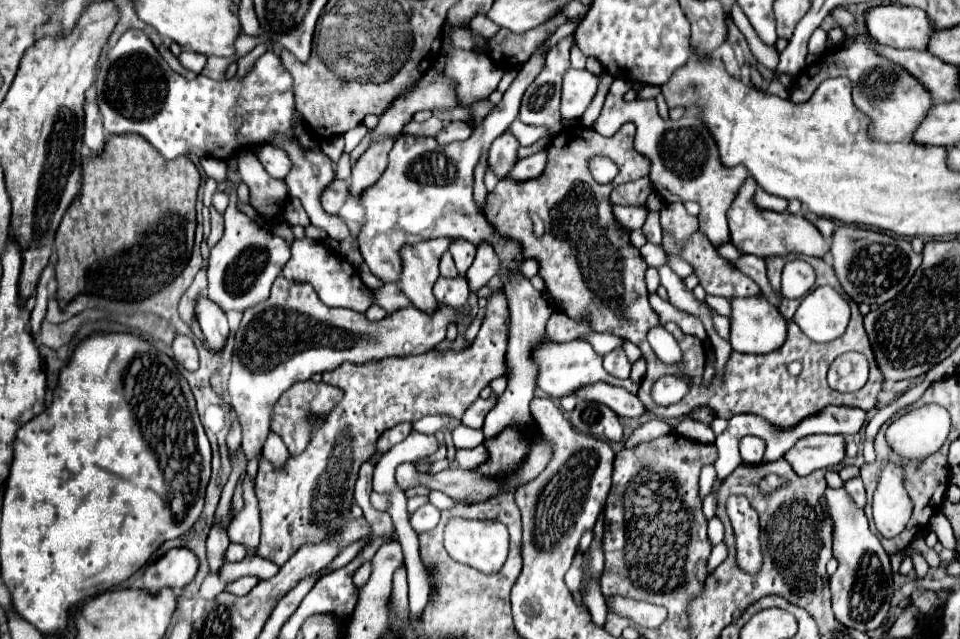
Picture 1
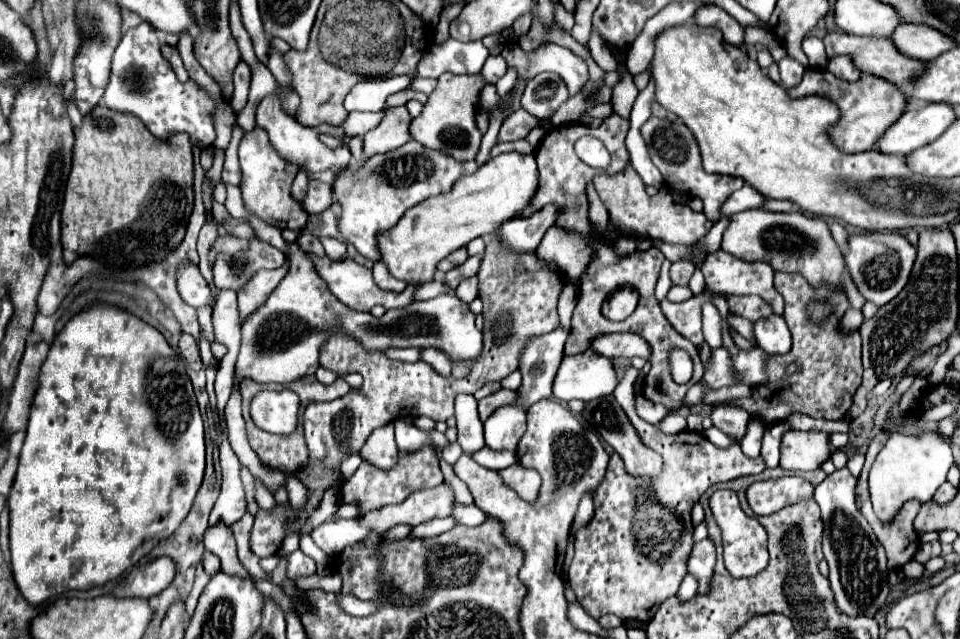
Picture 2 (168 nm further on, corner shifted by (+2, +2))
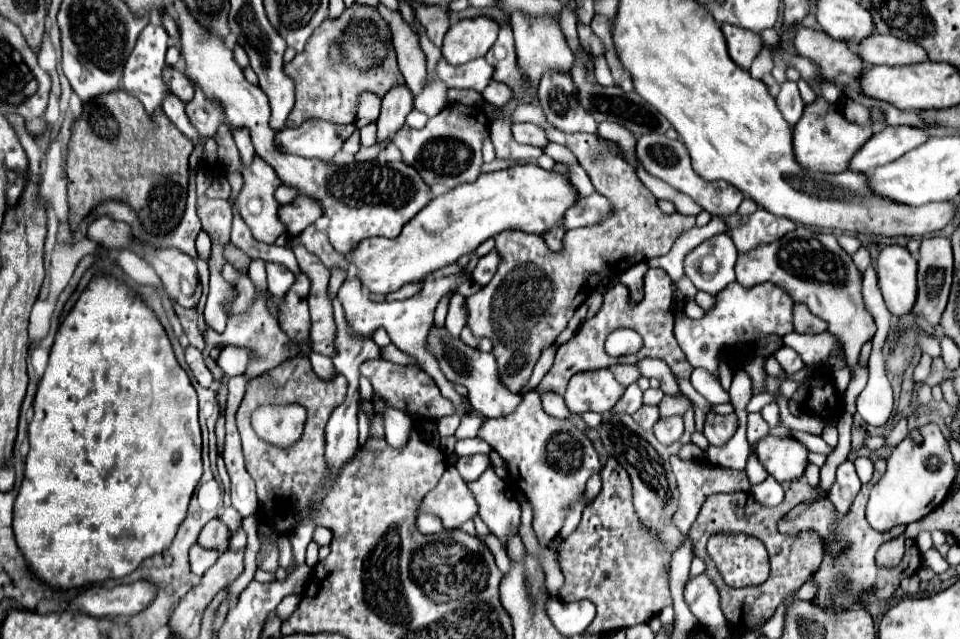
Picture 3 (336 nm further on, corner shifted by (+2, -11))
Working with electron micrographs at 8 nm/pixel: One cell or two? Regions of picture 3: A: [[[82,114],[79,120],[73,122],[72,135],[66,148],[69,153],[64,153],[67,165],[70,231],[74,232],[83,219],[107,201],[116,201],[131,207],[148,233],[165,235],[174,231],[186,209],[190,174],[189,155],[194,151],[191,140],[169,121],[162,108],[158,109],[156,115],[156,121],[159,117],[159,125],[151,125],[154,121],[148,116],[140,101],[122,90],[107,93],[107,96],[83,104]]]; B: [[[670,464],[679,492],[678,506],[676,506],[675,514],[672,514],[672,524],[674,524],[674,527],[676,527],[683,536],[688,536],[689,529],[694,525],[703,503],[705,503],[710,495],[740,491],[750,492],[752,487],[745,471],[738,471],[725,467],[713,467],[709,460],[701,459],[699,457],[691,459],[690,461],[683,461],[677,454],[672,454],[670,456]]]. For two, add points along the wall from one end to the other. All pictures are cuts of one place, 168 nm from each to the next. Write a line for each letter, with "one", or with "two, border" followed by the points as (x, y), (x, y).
A: one
B: one

